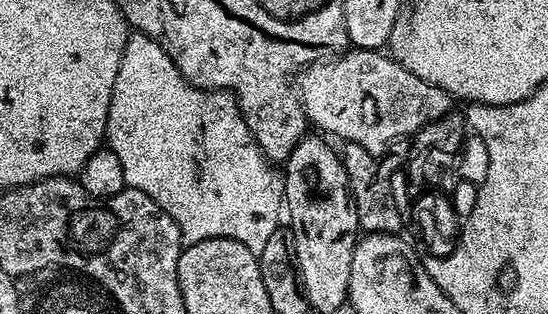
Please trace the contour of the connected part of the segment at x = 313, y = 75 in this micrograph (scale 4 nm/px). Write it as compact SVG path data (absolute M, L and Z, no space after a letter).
M354 47L334 56L337 56L334 60L318 59L300 73L302 76L299 99L301 107L305 109L306 121L312 127L314 124L315 127L322 128L317 129L322 133L334 132L341 142L363 146L363 150L381 158L384 157L385 147L388 144L393 144L404 136L412 138L423 126L454 111L455 97L450 92L439 86L431 86L431 82L423 82L423 78L411 74L411 70L404 68L384 51Z

